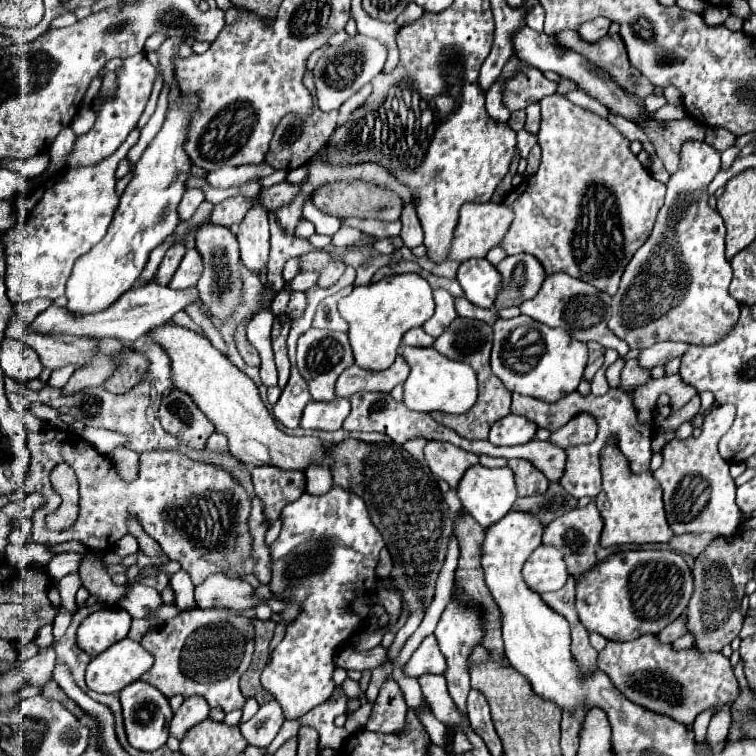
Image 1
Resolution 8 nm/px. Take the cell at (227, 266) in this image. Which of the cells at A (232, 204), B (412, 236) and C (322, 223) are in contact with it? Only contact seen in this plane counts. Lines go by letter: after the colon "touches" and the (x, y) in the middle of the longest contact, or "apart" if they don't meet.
A: touches (217, 224)
B: apart
C: apart

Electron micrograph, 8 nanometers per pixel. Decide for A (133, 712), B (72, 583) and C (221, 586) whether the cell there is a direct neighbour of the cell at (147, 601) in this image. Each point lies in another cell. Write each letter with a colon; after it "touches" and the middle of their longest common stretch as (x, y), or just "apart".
A: apart
B: apart
C: apart

